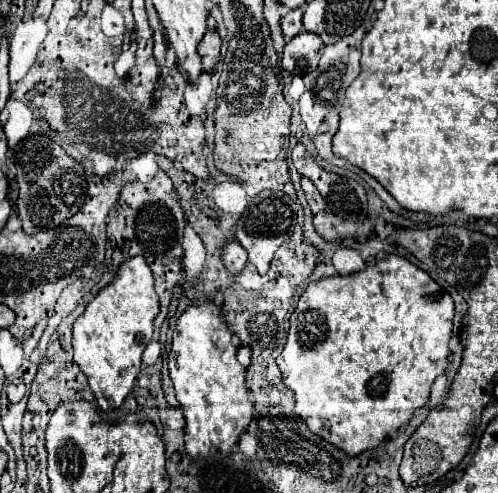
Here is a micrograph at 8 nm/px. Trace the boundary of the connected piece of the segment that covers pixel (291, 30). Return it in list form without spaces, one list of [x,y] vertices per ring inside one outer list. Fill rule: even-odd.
[[[292,9],[286,17],[282,17],[282,33],[286,39],[292,39],[296,33],[302,31],[302,13],[302,9]]]

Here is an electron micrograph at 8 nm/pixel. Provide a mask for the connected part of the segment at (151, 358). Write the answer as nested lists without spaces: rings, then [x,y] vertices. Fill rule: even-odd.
[[[150,341],[148,347],[146,347],[144,353],[142,353],[142,363],[144,363],[144,365],[154,365],[154,363],[158,361],[160,353],[162,353],[160,343],[158,343],[158,341]]]

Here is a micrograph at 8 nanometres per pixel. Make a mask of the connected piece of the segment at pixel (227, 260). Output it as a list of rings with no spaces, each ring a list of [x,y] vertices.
[[[230,241],[230,243],[224,247],[222,261],[224,261],[228,273],[232,273],[232,275],[240,275],[242,269],[246,267],[248,257],[246,257],[244,247],[242,247],[238,241]]]

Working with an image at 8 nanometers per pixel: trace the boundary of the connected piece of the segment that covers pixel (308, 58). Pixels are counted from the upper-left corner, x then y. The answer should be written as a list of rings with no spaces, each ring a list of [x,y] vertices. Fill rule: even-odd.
[[[302,31],[292,41],[286,43],[282,55],[282,67],[292,75],[306,75],[308,71],[314,71],[318,67],[322,47],[324,43],[318,35]]]

